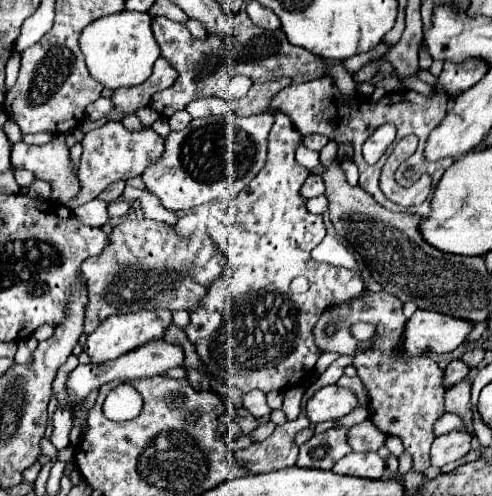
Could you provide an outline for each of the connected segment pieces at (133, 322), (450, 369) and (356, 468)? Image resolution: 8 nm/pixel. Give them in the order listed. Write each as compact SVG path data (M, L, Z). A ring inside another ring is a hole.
M157 309L157 311L137 311L137 313L125 313L125 315L111 315L107 317L99 329L95 329L85 343L85 351L91 357L91 363L105 363L107 359L117 359L119 355L125 355L151 339L163 339L165 331L173 325L173 313L169 309Z
M451 361L447 365L447 369L443 371L443 387L453 387L461 379L465 379L469 375L469 371L471 369L463 361Z
M349 453L335 463L333 471L339 475L359 475L379 479L385 473L385 461L377 453Z

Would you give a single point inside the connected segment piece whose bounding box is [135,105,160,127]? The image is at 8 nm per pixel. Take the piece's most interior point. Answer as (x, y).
(148, 116)

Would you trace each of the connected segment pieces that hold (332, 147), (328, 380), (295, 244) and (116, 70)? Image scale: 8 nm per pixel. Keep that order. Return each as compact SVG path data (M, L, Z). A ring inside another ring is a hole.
M329 141L327 147L321 151L321 167L323 169L329 169L333 163L339 163L337 161L337 143L335 141Z
M340 356L334 361L316 380L307 391L305 391L305 397L303 397L303 403L317 391L325 385L335 384L338 379L344 374L344 368L347 365L352 364L353 357L351 356Z
M273 111L273 117L275 123L267 137L269 145L263 169L233 201L227 203L223 219L211 221L209 225L211 237L227 255L229 265L223 279L209 287L203 307L191 313L191 323L185 329L189 341L197 345L197 353L207 369L219 377L225 377L225 383L241 389L243 393L251 389L269 393L297 385L303 375L313 371L321 355L311 333L321 311L329 305L357 297L365 289L361 275L355 269L317 263L311 259L311 249L325 237L325 225L321 215L311 215L307 211L307 199L301 195L301 187L309 177L309 171L295 161L295 151L303 137L297 133L287 113Z
M122 11L118 14L101 17L87 25L81 33L81 51L87 59L87 69L93 79L97 79L107 89L133 87L143 83L151 71L153 63L161 55L159 43L151 31L151 17L148 13Z

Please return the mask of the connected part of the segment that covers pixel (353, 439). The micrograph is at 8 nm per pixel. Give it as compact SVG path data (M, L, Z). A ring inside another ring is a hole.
M367 419L361 425L355 425L347 433L347 443L351 445L353 451L377 451L383 447L385 435L375 429L375 425Z

